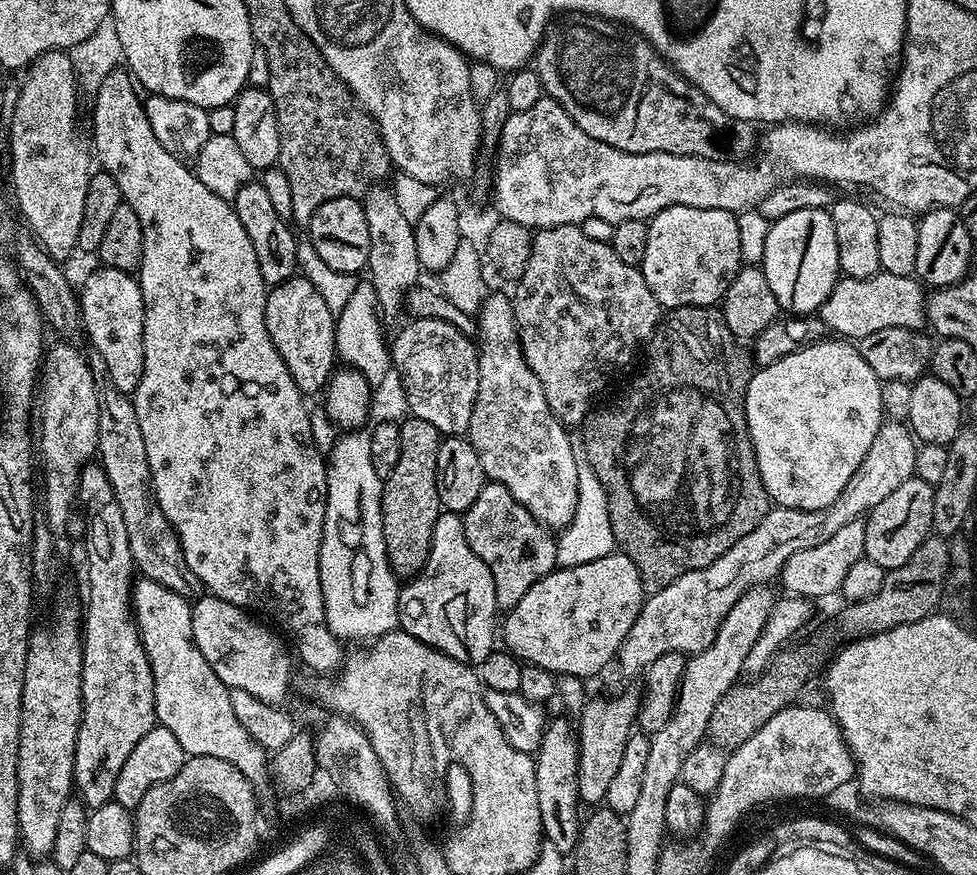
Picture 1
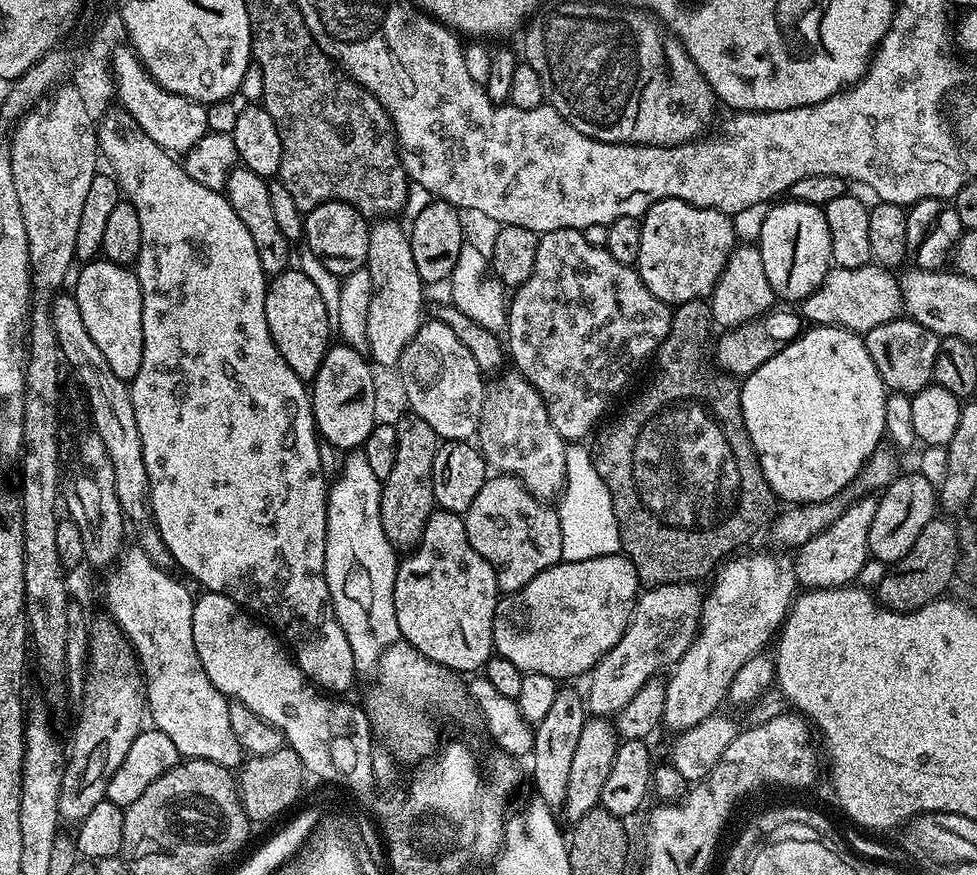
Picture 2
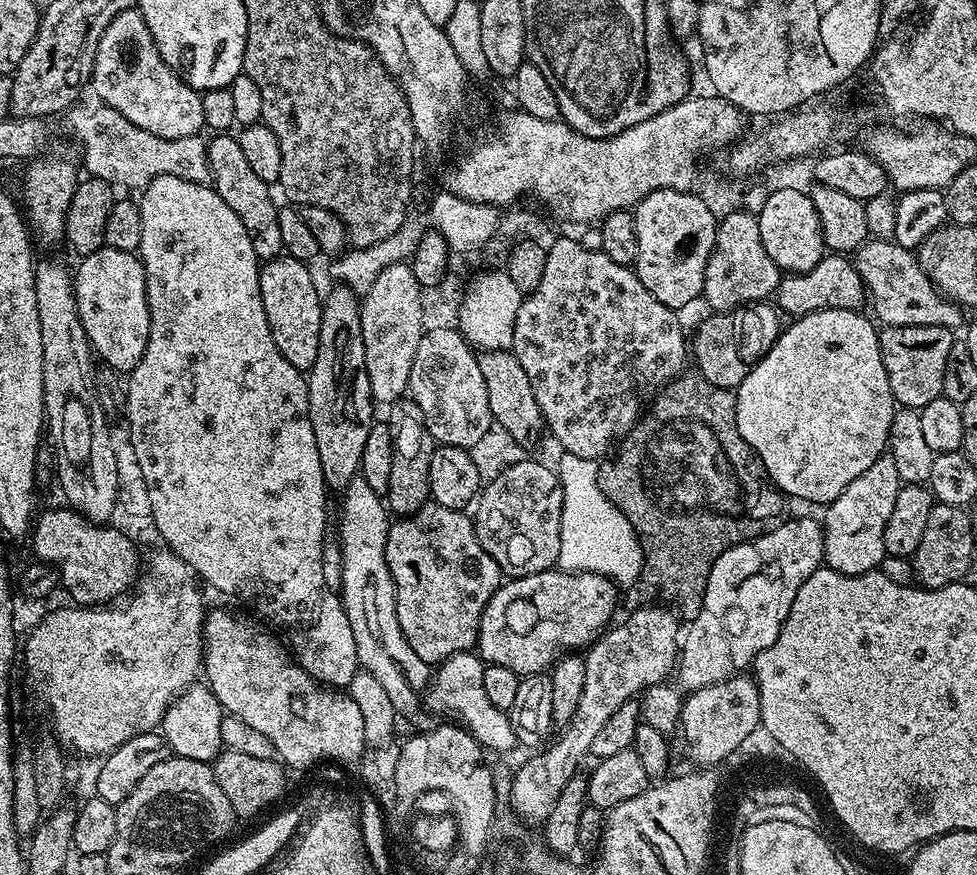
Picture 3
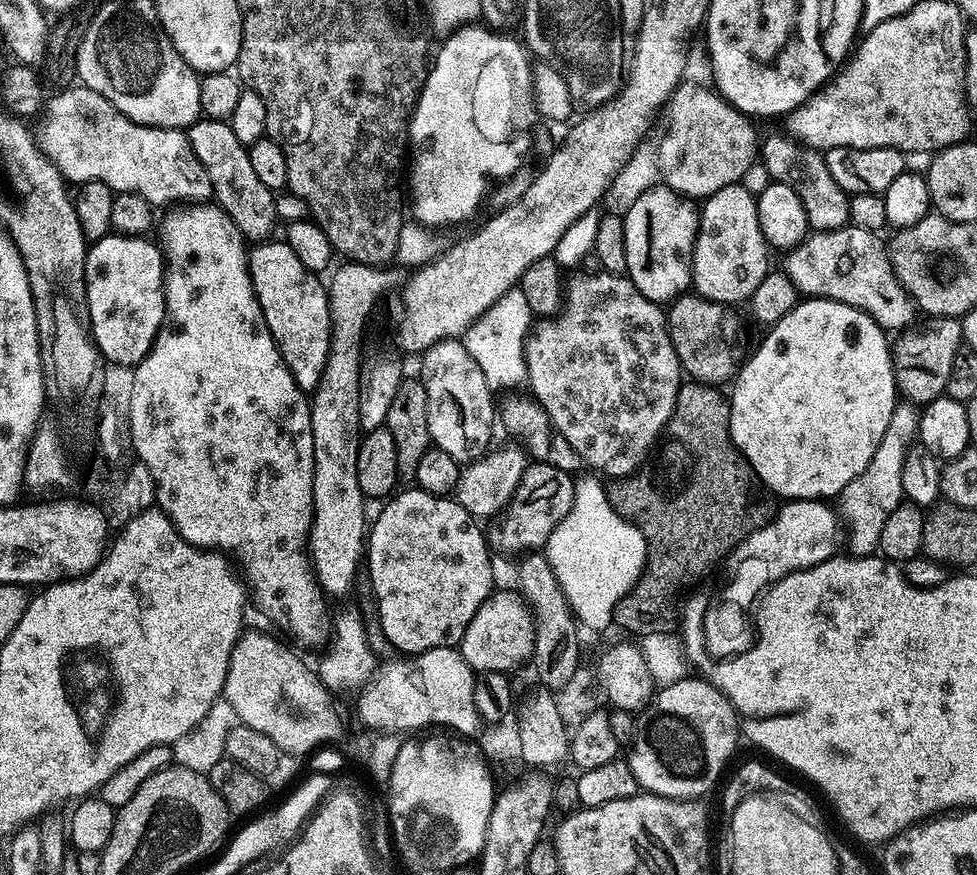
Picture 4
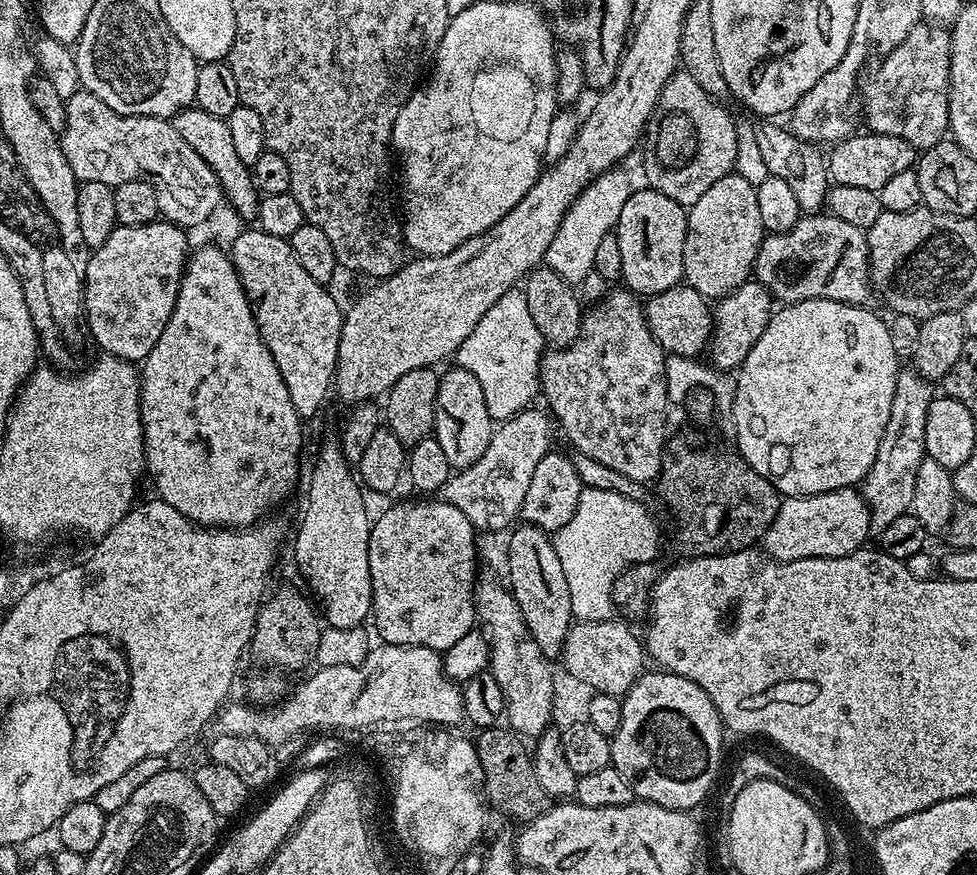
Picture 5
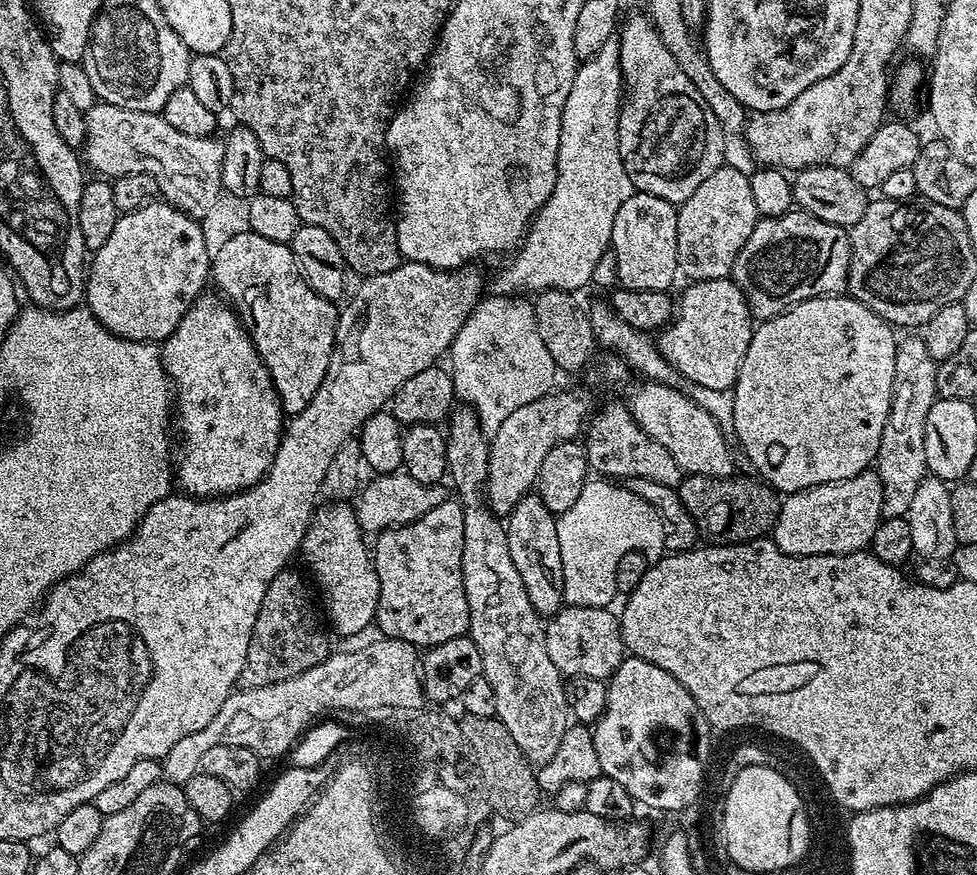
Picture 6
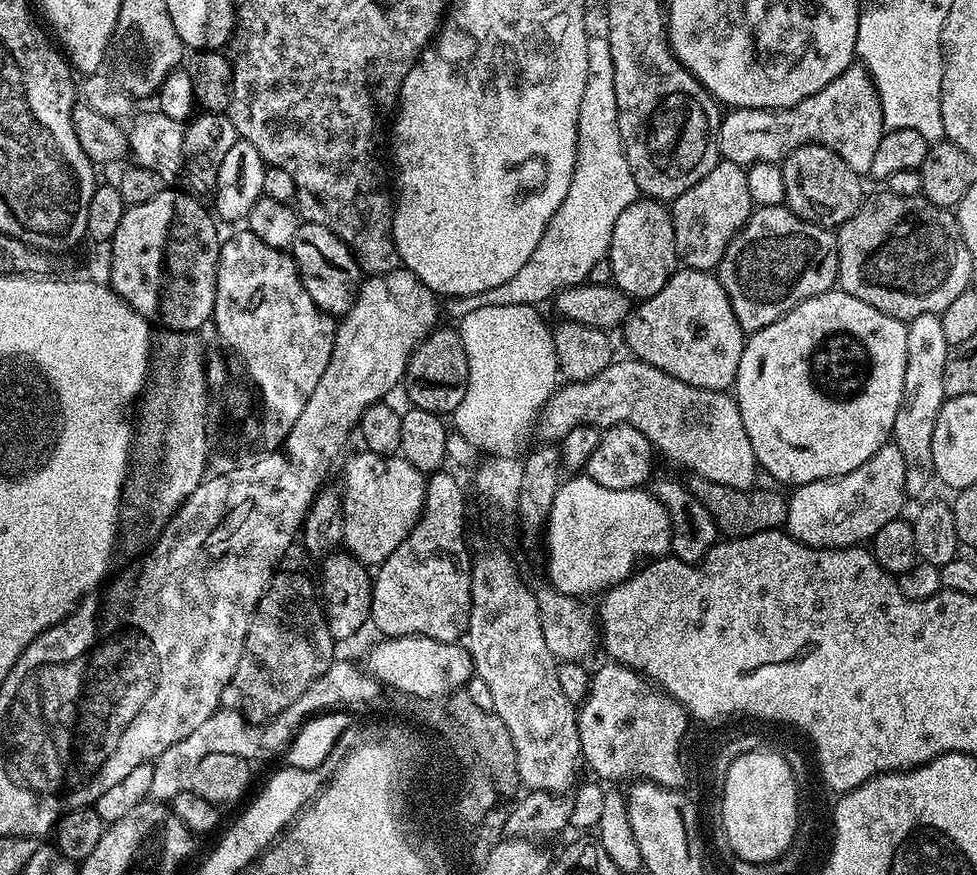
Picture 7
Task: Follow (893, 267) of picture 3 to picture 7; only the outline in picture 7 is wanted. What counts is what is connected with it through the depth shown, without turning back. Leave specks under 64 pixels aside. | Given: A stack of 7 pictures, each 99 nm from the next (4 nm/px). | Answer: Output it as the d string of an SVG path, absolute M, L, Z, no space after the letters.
M778 204L765 208L757 207L753 211L748 223L740 228L732 241L724 247L720 263L714 269L714 275L722 282L730 298L734 318L738 318L745 334L770 326L779 316L784 316L806 298L833 291L837 287L837 274L838 250L835 235L827 228L806 222L786 206Z

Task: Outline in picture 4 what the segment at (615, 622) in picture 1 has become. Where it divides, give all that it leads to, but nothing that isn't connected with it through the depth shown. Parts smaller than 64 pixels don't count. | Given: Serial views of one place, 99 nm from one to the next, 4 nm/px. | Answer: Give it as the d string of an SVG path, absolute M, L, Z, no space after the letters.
M512 590L493 591L466 628L459 642L460 653L474 672L503 672L505 674L520 667L535 655L536 630L531 608L523 595Z

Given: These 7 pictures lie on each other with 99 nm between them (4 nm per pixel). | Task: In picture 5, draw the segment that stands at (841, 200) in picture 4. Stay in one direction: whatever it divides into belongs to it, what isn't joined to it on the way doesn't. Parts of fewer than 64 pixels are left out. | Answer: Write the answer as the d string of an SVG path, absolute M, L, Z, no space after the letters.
M760 122L755 125L756 138L766 170L774 178L782 178L790 186L794 198L798 198L801 213L816 214L825 207L830 187L826 156L817 145L804 141L780 122Z

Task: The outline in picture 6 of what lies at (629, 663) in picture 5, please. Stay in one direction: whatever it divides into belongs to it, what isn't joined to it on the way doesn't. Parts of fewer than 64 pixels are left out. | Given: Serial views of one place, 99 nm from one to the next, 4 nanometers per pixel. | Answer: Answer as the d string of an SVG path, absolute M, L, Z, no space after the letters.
M569 604L547 621L544 629L546 654L550 654L550 662L554 662L561 676L585 676L607 681L615 674L625 658L626 649L619 615L612 611L611 607L595 608Z

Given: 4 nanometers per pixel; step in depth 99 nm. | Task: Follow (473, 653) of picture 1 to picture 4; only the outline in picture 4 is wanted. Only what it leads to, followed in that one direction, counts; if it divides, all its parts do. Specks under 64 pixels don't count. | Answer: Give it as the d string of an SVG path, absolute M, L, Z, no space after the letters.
M419 486L405 488L408 488L405 492L403 490L397 491L383 505L385 508L377 514L376 521L374 519L371 521L370 531L366 536L366 564L368 560L368 574L372 578L372 590L376 594L376 606L380 610L380 617L378 617L380 630L389 645L393 644L400 652L408 652L400 654L419 654L435 648L454 648L459 645L463 634L466 633L467 626L477 614L478 608L486 602L488 596L494 591L494 585L492 585L492 556L488 553L490 544L486 539L486 532L484 536L483 530L476 525L479 524L477 517L471 516L454 498L435 496L429 492L423 492Z

